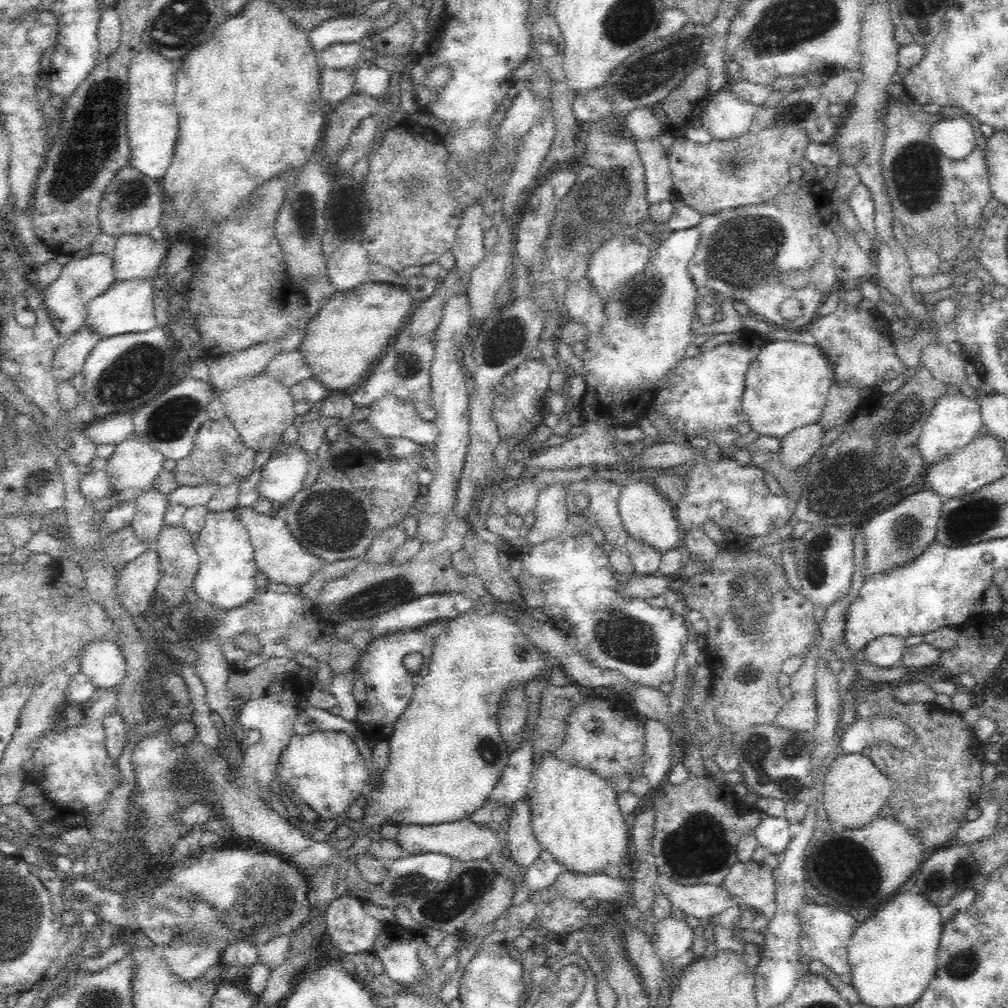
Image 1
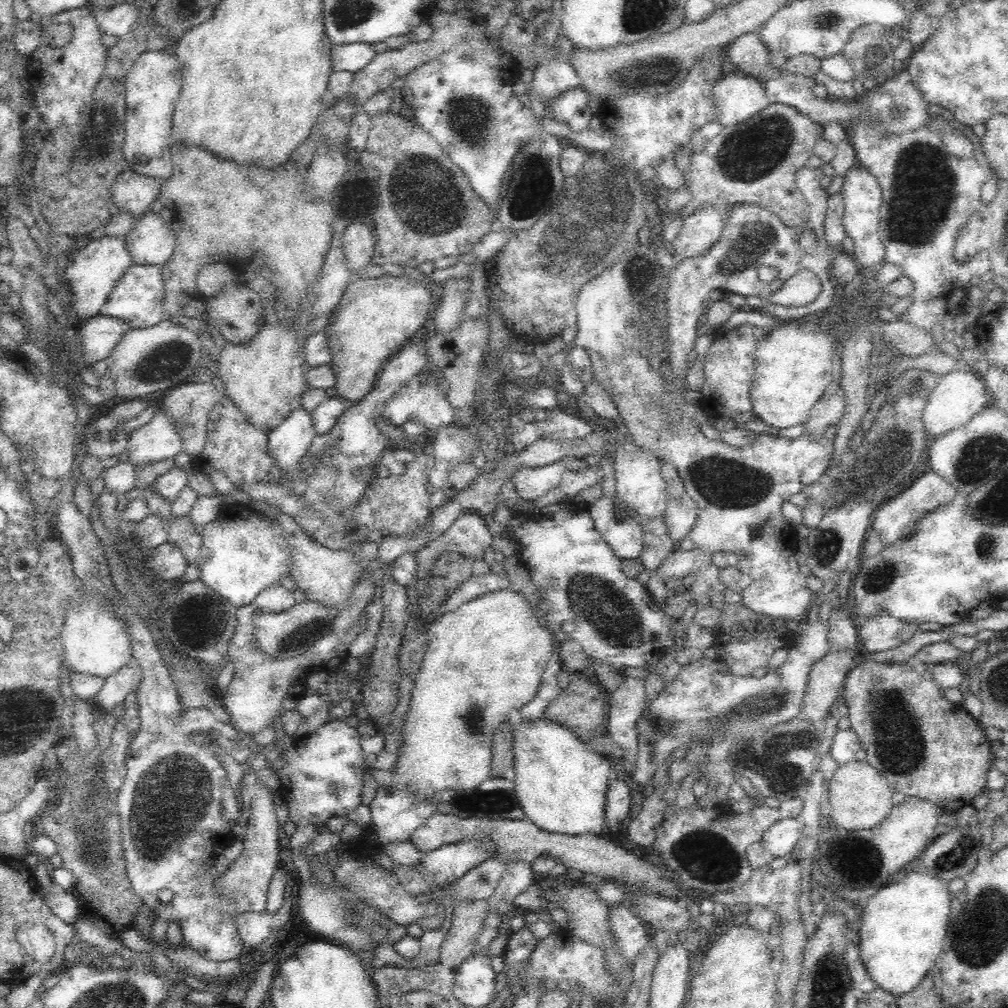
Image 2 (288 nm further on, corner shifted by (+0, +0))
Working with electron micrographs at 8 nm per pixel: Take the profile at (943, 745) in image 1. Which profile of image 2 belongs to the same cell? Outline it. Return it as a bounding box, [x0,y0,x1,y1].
[844,660,994,814]

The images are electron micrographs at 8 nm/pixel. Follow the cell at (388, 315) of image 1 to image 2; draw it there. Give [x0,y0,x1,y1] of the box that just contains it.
[328,276,436,402]

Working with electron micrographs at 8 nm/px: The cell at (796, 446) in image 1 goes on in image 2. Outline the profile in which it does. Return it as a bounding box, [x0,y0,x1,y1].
[804,380,846,440]

